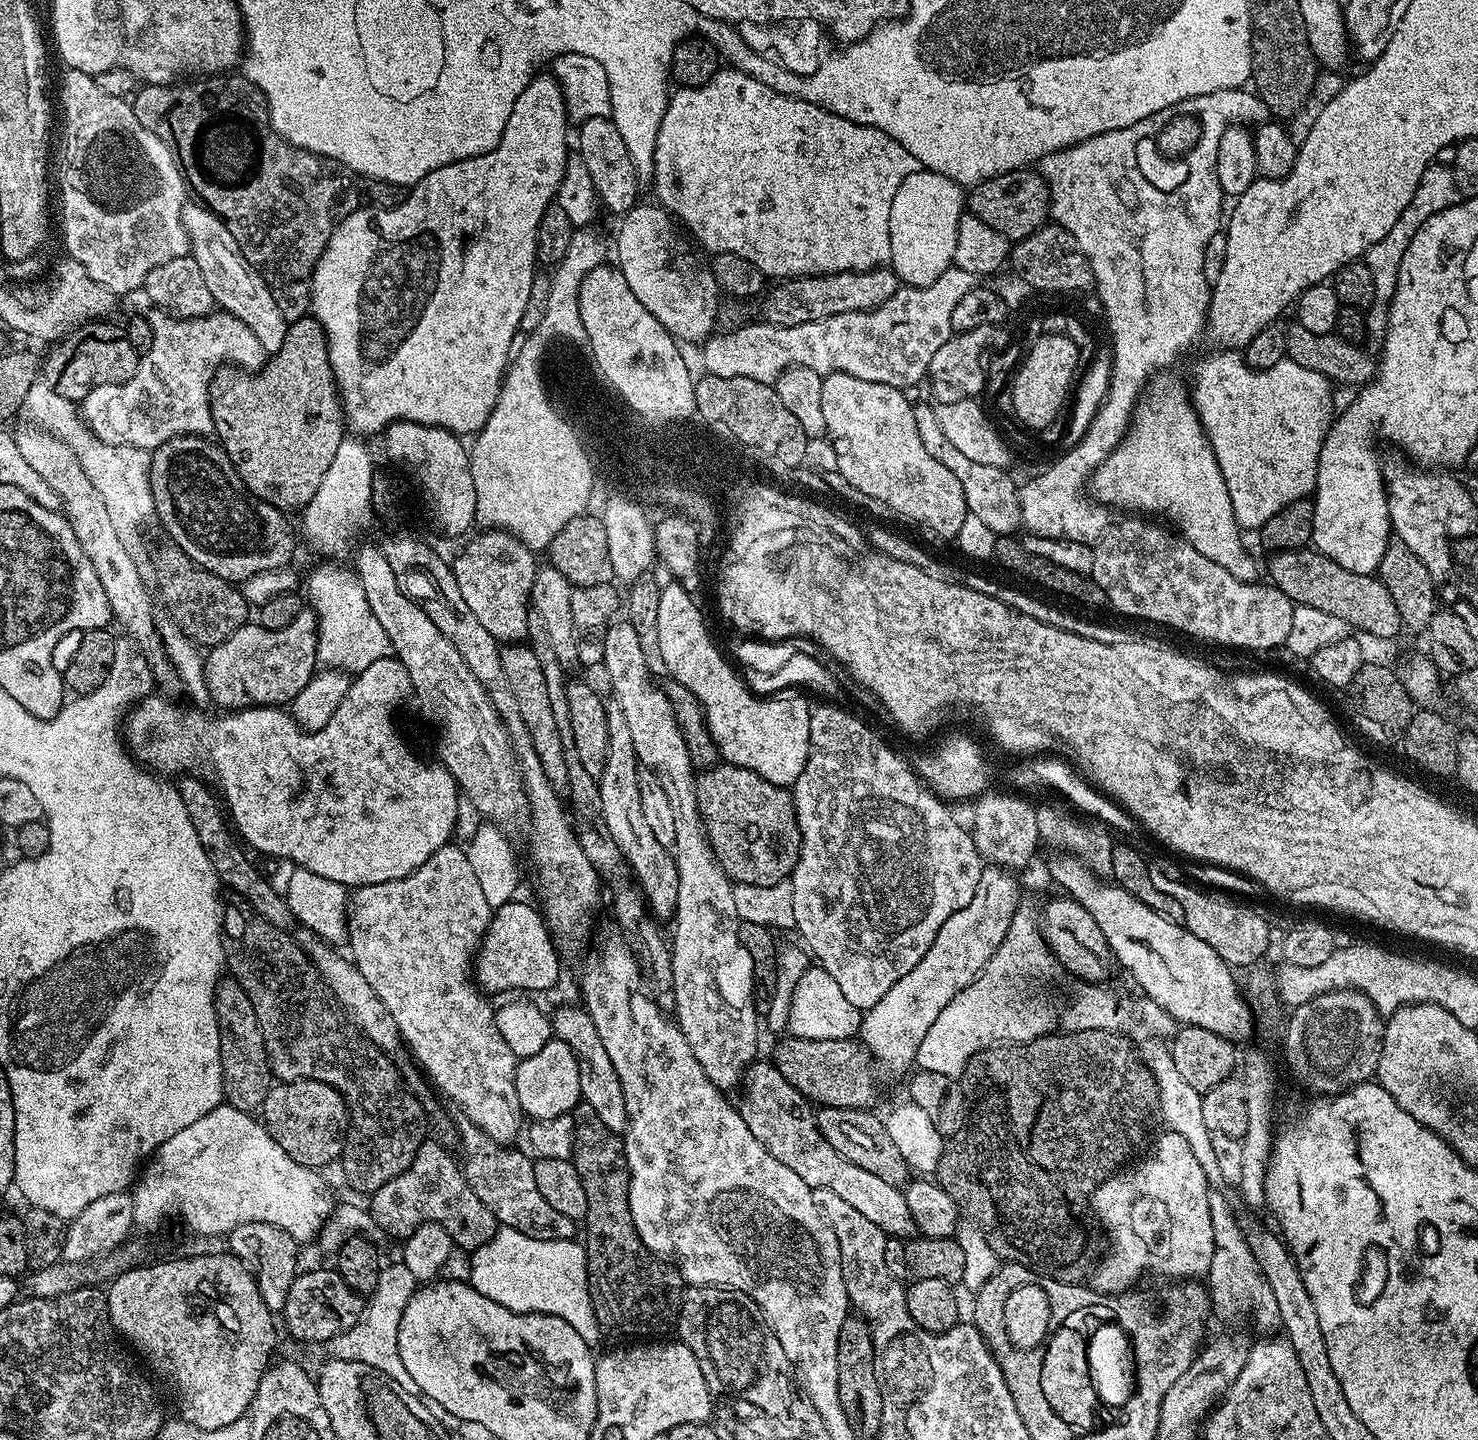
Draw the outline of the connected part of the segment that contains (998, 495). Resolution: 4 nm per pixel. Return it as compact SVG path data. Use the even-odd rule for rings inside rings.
M915 403L914 420L917 423L918 436L922 440L922 446L942 466L953 471L954 476L962 485L962 492L966 497L969 515L981 519L990 530L996 535L1013 535L1016 528L1021 527L1021 508L1019 499L1019 489L1016 482L1013 482L1010 472L1005 469L994 467L992 465L979 464L967 459L955 445L947 439L943 433L938 420L936 420L934 407L931 403Z

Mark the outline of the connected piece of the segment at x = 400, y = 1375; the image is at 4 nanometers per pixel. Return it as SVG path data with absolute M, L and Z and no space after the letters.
M402 1266L396 1268L381 1267L378 1286L370 1293L370 1303L365 1307L360 1321L348 1332L334 1336L330 1341L331 1355L338 1360L353 1360L366 1366L374 1366L374 1370L382 1370L402 1390L416 1392L414 1378L410 1378L406 1366L402 1366L402 1358L398 1354L398 1322L402 1322L402 1310L406 1310L406 1302L415 1294L418 1282L410 1270Z

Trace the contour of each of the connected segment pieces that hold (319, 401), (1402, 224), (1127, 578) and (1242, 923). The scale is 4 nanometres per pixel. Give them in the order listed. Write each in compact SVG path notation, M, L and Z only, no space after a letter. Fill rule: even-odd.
M309 314L291 321L286 330L286 336L282 338L282 346L277 352L271 353L265 359L263 368L259 370L217 371L208 386L208 397L210 398L210 410L212 411L212 432L220 447L230 458L238 478L242 478L242 482L248 487L250 495L256 496L270 506L274 506L279 512L285 514L299 513L310 502L310 498L314 498L318 485L322 482L322 477L326 475L326 469L330 467L330 461L333 460L335 452L338 451L338 446L342 446L342 442L346 438L344 409L340 407L340 393L336 387L336 380L332 377L332 367L328 357L328 339L320 323L316 321L316 317Z
M1433 162L1428 165L1428 169L1422 174L1418 190L1414 190L1414 198L1410 198L1410 206L1402 210L1398 222L1390 226L1390 234L1382 238L1382 242L1374 242L1370 250L1364 253L1362 262L1374 274L1374 302L1366 310L1368 322L1368 336L1374 338L1383 337L1386 326L1388 325L1388 307L1394 298L1396 289L1396 275L1402 266L1402 254L1406 254L1406 246L1418 234L1418 230L1436 212L1446 210L1450 205L1457 203L1458 193L1456 190L1456 179L1452 177L1451 167L1440 165L1440 162Z
M1132 518L1136 520L1120 520L1109 523L1099 540L1093 547L1093 568L1090 573L1092 581L1105 591L1108 604L1116 607L1124 616L1137 616L1140 620L1153 620L1156 624L1165 624L1168 628L1177 628L1180 632L1185 632L1188 636L1197 636L1200 640L1209 640L1212 644L1229 644L1232 648L1276 648L1284 646L1287 642L1287 635L1290 633L1291 623L1294 620L1293 603L1290 598L1286 598L1286 594L1282 594L1282 590L1272 587L1271 583L1253 582L1247 584L1238 578L1234 578L1234 574L1229 574L1227 570L1222 570L1222 566L1218 566L1218 562L1210 562L1210 558L1205 558L1203 554L1198 554L1198 550L1194 550L1194 546L1190 546L1190 542L1186 542L1184 537L1175 531L1169 530L1167 527L1159 528L1159 523L1153 522L1148 518Z
M1155 862L1149 863L1148 869L1154 886L1158 886L1162 894L1170 894L1170 898L1174 898L1178 906L1182 906L1184 927L1190 930L1190 934L1202 938L1206 946L1211 946L1214 954L1218 954L1218 958L1222 958L1230 966L1251 966L1261 959L1260 955L1268 948L1268 924L1254 909L1247 908L1236 900L1227 900L1224 896L1215 896L1212 892L1191 888L1190 885L1167 876Z

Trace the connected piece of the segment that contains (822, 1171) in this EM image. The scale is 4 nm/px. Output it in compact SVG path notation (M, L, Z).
M760 1058L749 1064L742 1081L743 1088L744 1093L741 1094L740 1100L738 1099L738 1107L746 1126L750 1134L754 1134L754 1138L758 1138L758 1142L762 1142L762 1146L766 1146L766 1150L774 1154L778 1162L782 1162L782 1166L790 1166L790 1170L794 1170L794 1174L798 1174L798 1178L802 1178L802 1182L806 1182L813 1189L834 1190L834 1194L838 1194L842 1202L850 1202L854 1210L870 1218L870 1222L874 1222L874 1226L878 1226L889 1237L904 1235L907 1237L909 1235L907 1232L913 1231L912 1215L908 1212L904 1192L897 1185L882 1182L882 1178L870 1174L870 1170L862 1170L862 1166L854 1166L854 1162L846 1162L846 1158L842 1158L842 1154L838 1154L838 1150L834 1150L834 1146L830 1146L830 1142L822 1138L816 1125L816 1112L813 1105L797 1088L790 1086L786 1078L782 1078L775 1063L768 1061L767 1064L763 1058Z

